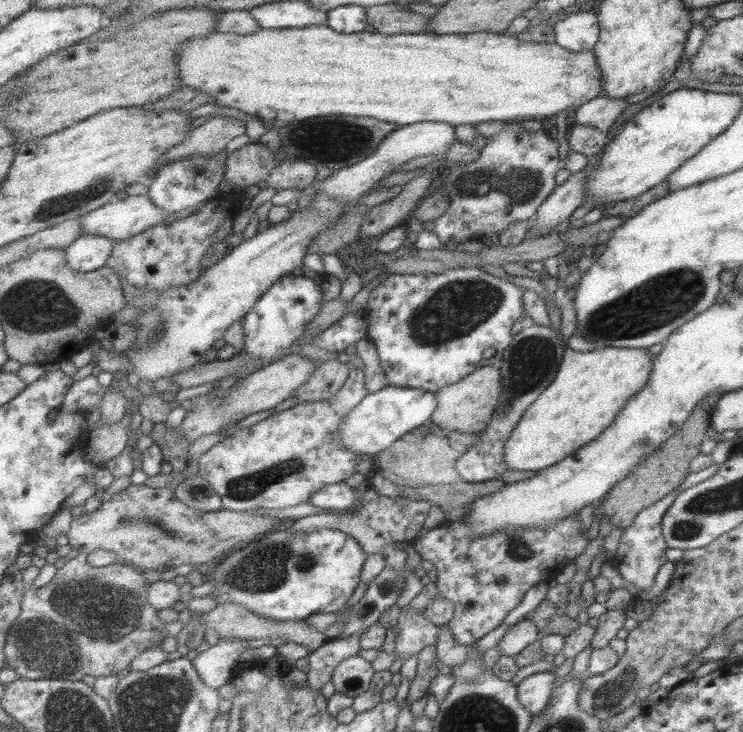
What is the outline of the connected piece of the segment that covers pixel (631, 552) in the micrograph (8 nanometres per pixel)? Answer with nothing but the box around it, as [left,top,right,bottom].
[614,466,716,592]

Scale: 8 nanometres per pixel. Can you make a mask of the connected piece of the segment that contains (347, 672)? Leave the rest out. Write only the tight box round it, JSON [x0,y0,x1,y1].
[332,654,376,698]

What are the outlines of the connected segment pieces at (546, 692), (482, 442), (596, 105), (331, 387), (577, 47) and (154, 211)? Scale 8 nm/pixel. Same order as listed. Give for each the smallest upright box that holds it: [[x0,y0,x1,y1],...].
[[516,671,554,715],[455,321,564,482],[573,94,629,132],[293,360,353,404],[552,9,599,52],[82,195,171,242]]

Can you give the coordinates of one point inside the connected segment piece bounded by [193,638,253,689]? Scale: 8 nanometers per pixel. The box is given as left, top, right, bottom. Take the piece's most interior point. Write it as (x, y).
(217, 665)

